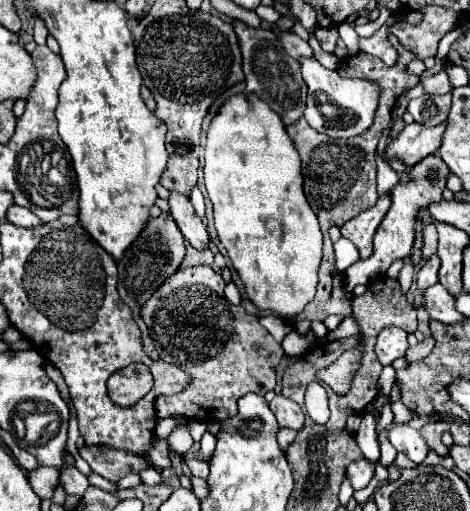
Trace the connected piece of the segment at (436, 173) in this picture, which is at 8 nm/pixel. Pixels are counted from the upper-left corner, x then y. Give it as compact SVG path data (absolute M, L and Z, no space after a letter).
M427 155L423 157L419 163L415 163L409 169L409 183L397 183L391 189L391 207L387 211L387 215L383 217L383 221L377 227L375 233L375 251L369 259L359 259L357 263L353 263L349 267L349 271L345 271L345 293L353 293L355 285L369 285L373 283L373 279L379 279L381 275L385 275L385 271L389 269L389 265L395 259L405 259L411 255L413 249L413 241L415 241L415 221L419 217L419 213L423 209L427 209L431 203L439 203L441 201L441 193L447 185L447 177L449 177L449 167L447 163L437 155Z

